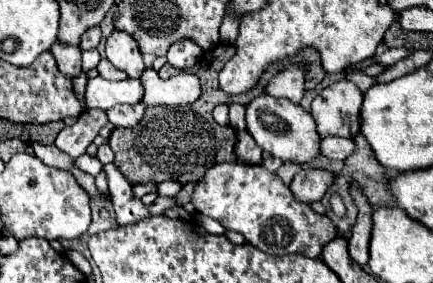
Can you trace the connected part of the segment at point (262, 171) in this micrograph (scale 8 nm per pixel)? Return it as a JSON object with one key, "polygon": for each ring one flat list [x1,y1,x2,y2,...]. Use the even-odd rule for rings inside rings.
{"polygon":[[240,161,212,165,204,177,194,183,192,203,198,213,220,221,226,229,242,233,250,245,268,255,296,253,316,259,322,247,338,235,328,215,314,213,308,203,296,201,280,177,262,165,246,165]]}

